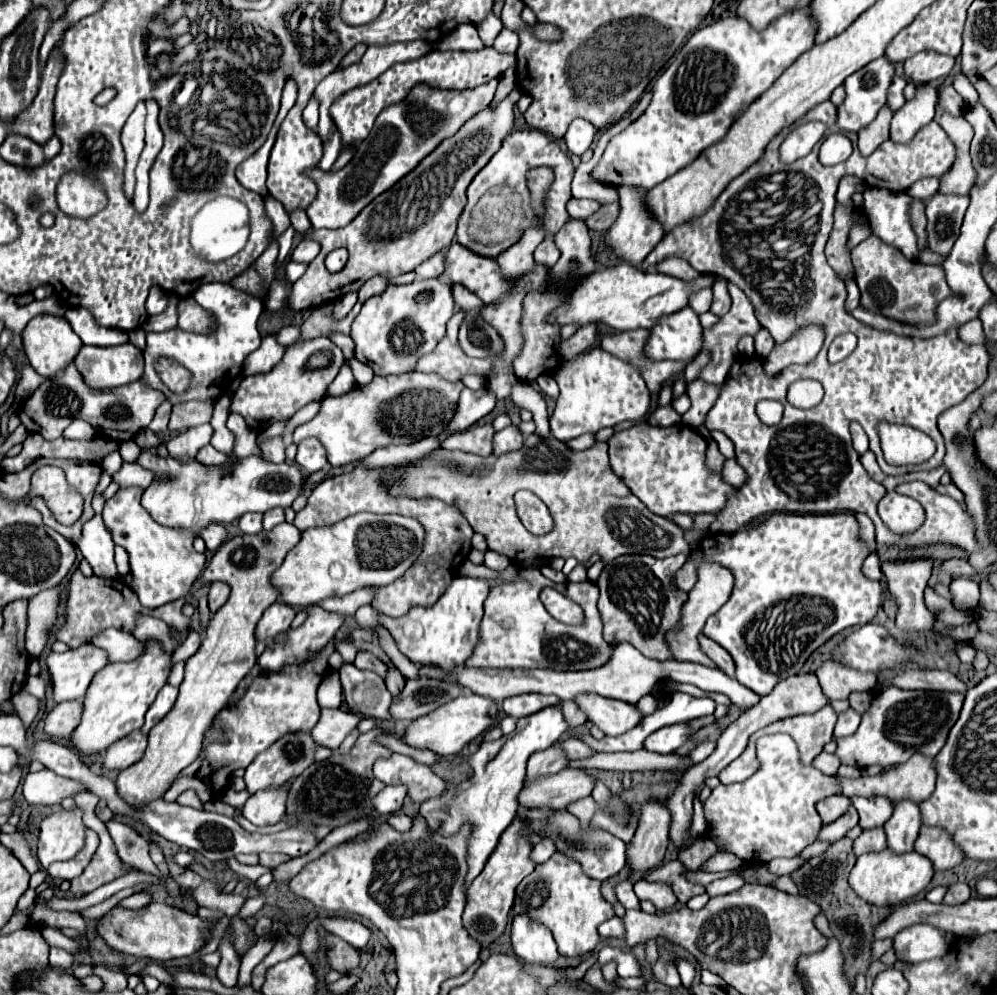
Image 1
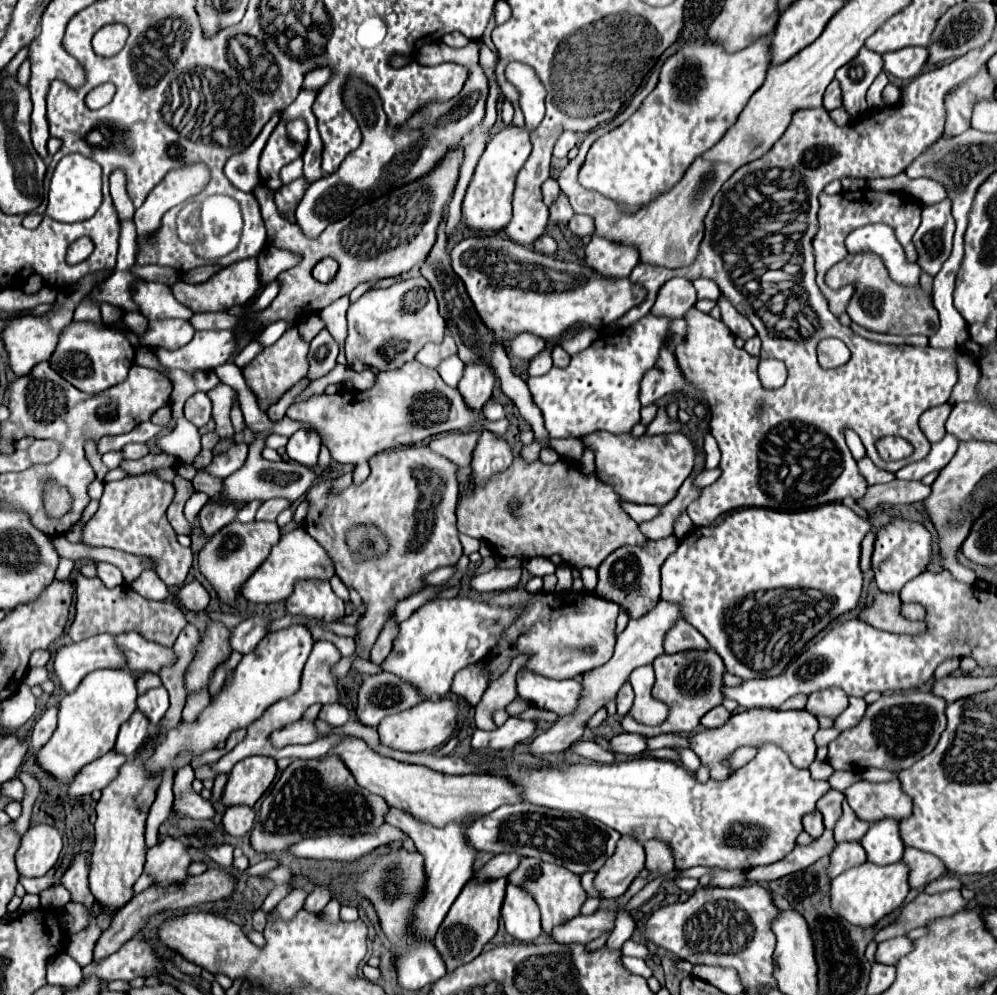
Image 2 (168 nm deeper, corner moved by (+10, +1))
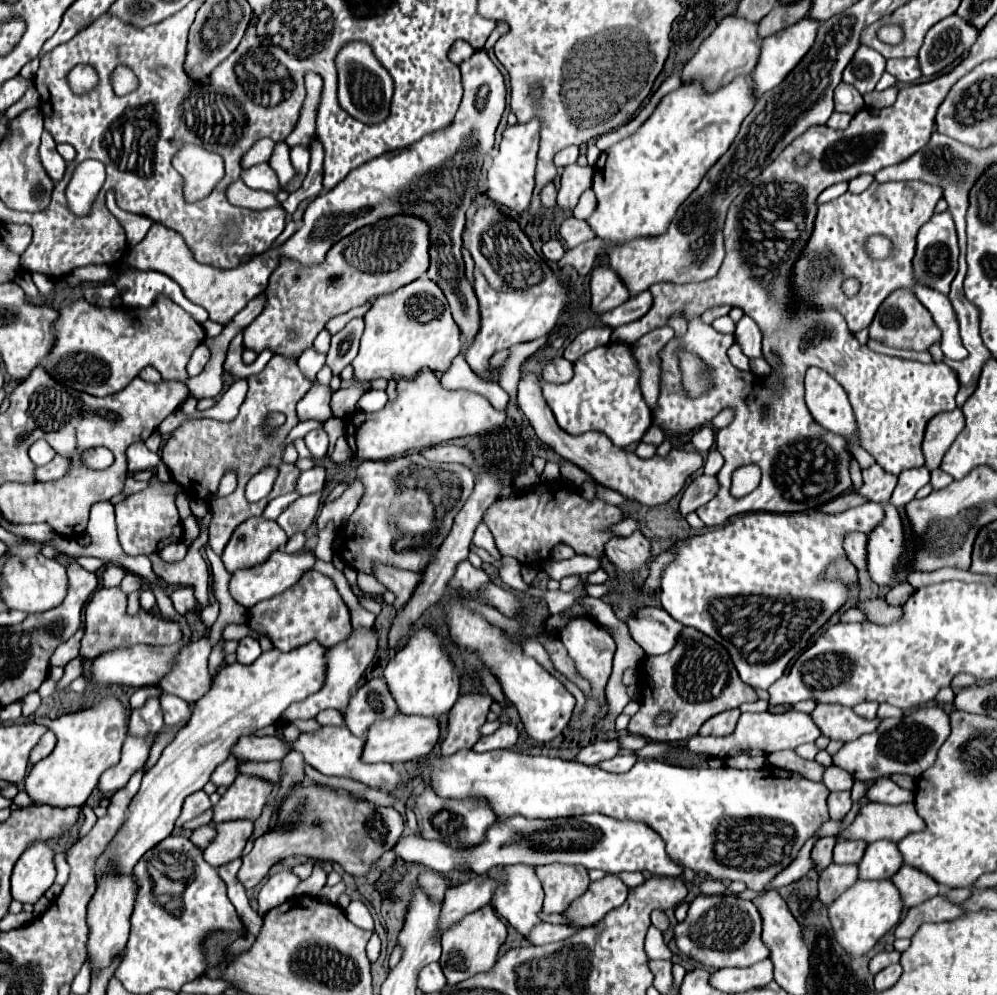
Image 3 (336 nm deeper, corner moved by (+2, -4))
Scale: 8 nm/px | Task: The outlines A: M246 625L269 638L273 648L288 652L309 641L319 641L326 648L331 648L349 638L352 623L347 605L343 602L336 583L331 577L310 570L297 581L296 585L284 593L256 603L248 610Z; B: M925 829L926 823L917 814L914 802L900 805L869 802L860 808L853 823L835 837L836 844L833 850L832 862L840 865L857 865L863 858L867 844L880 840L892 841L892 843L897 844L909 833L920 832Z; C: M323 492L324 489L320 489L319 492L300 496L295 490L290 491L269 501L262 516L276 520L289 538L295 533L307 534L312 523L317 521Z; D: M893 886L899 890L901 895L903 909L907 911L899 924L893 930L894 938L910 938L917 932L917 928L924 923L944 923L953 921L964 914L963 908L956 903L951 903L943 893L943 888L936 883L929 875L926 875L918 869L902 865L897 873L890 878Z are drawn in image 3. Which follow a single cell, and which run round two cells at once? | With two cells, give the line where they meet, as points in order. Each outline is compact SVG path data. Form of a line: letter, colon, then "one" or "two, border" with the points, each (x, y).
A: one
B: two, border (836, 840), (860, 839), (866, 844)
C: two, border (300, 496), (287, 507), (276, 520)
D: two, border (942, 893), (924, 900), (907, 911)

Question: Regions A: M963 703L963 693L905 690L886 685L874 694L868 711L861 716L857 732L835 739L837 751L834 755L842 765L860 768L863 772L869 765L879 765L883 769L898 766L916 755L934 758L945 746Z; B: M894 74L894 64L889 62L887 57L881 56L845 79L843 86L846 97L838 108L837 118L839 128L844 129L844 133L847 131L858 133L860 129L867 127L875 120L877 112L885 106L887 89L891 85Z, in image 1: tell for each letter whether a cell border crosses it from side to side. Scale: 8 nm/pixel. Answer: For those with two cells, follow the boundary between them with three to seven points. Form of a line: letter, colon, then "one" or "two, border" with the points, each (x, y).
A: one
B: one

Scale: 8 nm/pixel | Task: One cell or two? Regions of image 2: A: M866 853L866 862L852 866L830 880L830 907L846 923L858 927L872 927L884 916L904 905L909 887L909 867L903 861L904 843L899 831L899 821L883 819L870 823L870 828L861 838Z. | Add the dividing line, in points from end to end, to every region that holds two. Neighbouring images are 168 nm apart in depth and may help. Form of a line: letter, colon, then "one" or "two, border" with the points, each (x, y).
A: two, border (901, 859), (885, 865), (866, 861)

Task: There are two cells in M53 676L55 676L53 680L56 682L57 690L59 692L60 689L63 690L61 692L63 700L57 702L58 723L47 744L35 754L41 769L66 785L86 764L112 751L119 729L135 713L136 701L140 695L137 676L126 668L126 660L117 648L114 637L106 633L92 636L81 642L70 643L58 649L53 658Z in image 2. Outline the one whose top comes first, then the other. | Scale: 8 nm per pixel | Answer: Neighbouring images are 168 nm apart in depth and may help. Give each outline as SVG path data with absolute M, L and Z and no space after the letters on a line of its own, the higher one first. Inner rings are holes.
M103 633L58 649L53 658L57 690L67 695L77 689L83 678L99 669L126 667L112 635Z
M126 667L106 668L90 672L75 691L61 696L63 700L57 702L56 730L47 744L35 753L41 769L66 785L86 764L112 751L119 729L137 709L136 701L140 696L137 686L137 676Z

